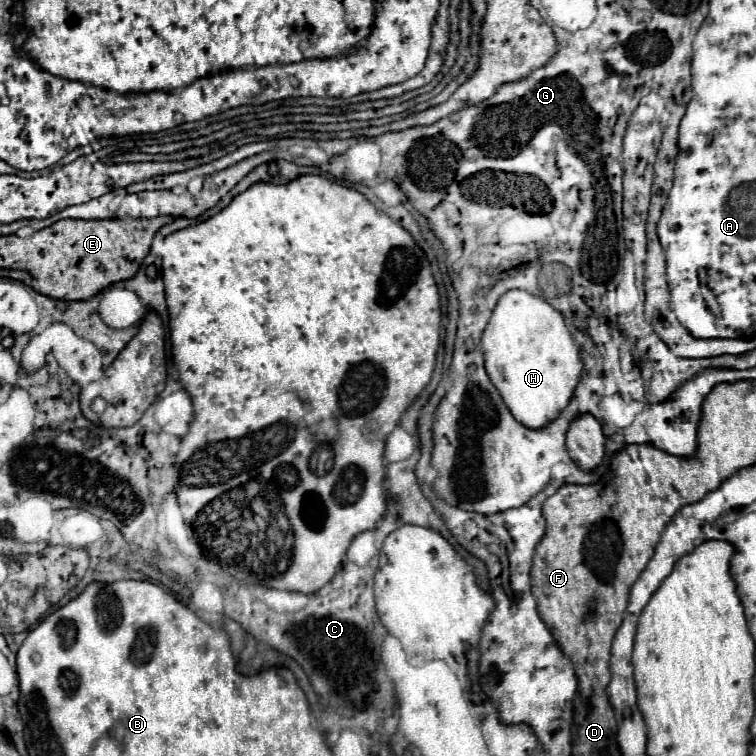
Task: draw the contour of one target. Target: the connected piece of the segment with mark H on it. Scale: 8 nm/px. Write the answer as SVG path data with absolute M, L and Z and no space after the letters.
M507 291L497 301L483 331L485 371L511 415L527 429L543 429L569 405L581 381L583 363L563 315L545 299L527 291Z

